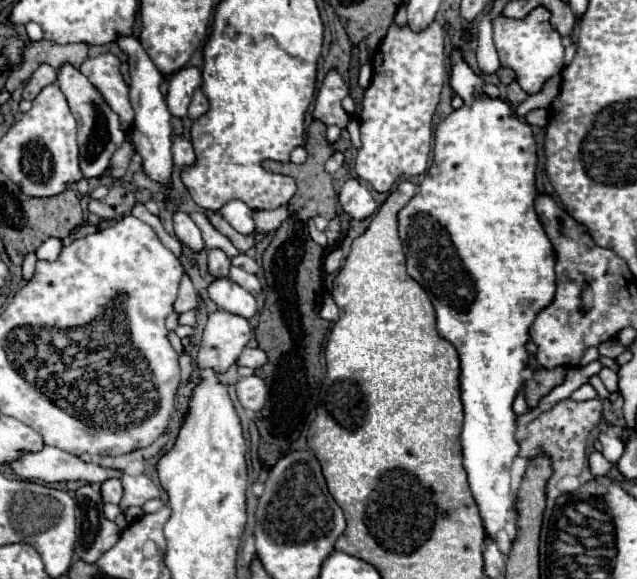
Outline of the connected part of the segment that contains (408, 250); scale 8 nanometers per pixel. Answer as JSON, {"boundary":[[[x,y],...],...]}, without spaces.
{"boundary":[[[453,47],[451,51],[451,79],[449,79],[451,89],[463,99],[463,107],[455,109],[449,117],[445,117],[437,129],[435,129],[435,145],[433,145],[433,165],[429,167],[425,179],[419,185],[419,191],[413,195],[413,199],[399,211],[399,237],[403,241],[403,251],[407,255],[407,273],[427,291],[429,299],[433,301],[435,313],[437,313],[437,331],[441,337],[445,337],[449,343],[453,343],[453,347],[459,353],[461,359],[461,401],[463,401],[463,409],[465,409],[465,423],[463,423],[463,431],[461,431],[461,445],[463,445],[463,467],[467,471],[469,477],[469,487],[473,493],[473,499],[479,507],[479,515],[483,519],[483,527],[489,539],[497,539],[499,531],[507,531],[511,541],[515,541],[517,535],[517,509],[515,509],[515,499],[511,495],[511,477],[509,477],[509,469],[513,463],[513,457],[519,453],[519,445],[513,439],[515,433],[515,413],[511,409],[515,395],[521,389],[521,371],[527,365],[527,351],[525,351],[525,343],[529,339],[529,327],[535,319],[535,315],[549,305],[549,301],[553,301],[553,289],[555,289],[555,257],[553,257],[553,247],[549,243],[549,239],[545,237],[545,231],[541,229],[541,223],[537,221],[535,209],[533,209],[533,199],[537,195],[535,189],[535,165],[537,165],[537,145],[531,133],[531,127],[527,125],[527,121],[519,119],[511,107],[507,105],[507,101],[501,99],[493,99],[489,95],[485,95],[481,91],[483,77],[477,75],[471,65],[463,59],[463,53],[459,47]]]}

